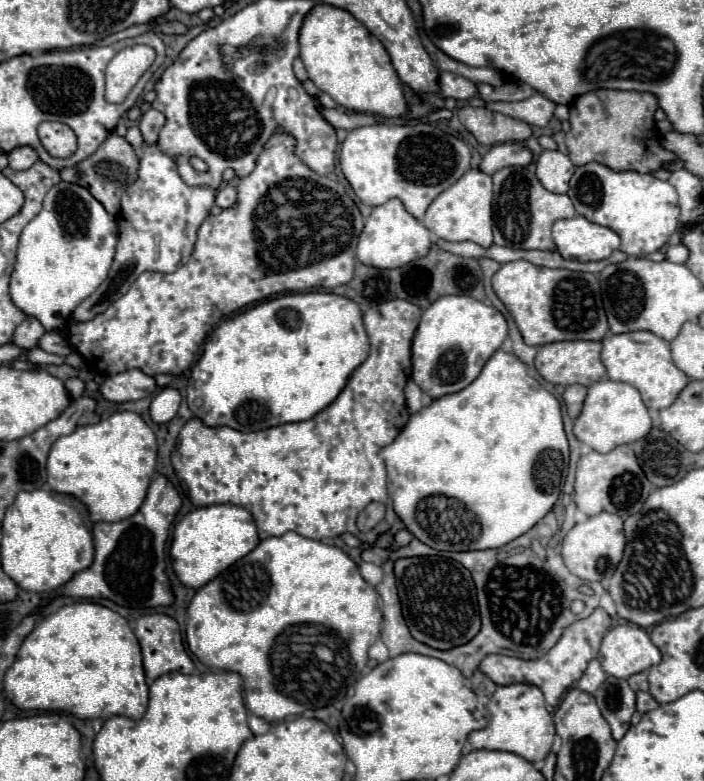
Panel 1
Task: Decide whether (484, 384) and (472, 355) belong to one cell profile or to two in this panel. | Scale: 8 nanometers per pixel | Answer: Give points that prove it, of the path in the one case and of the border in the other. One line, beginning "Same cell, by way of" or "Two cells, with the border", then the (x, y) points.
Two cells, with the border (431, 400), (465, 389), (467, 385), (470, 385), (479, 376), (491, 355), (501, 348)

